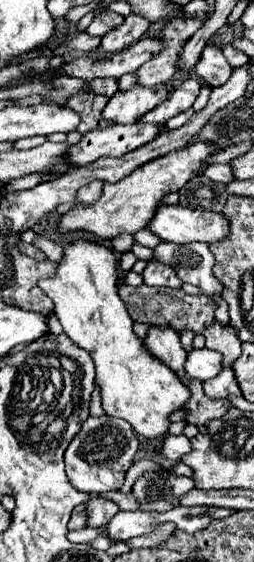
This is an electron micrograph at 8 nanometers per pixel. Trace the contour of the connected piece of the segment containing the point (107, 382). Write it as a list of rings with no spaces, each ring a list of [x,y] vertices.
[[[75,242],[65,248],[63,260],[57,264],[55,278],[47,278],[39,282],[39,288],[55,302],[55,314],[63,326],[63,332],[83,350],[87,350],[97,368],[97,386],[101,390],[103,410],[109,416],[127,420],[133,430],[145,438],[157,438],[167,434],[169,420],[167,416],[173,410],[179,410],[189,400],[189,388],[169,370],[163,362],[157,362],[153,354],[149,354],[145,342],[141,342],[133,332],[133,320],[127,312],[125,302],[117,294],[117,258],[115,252],[93,242]]]

